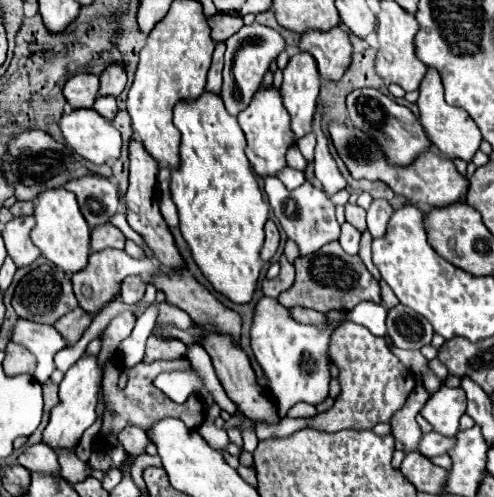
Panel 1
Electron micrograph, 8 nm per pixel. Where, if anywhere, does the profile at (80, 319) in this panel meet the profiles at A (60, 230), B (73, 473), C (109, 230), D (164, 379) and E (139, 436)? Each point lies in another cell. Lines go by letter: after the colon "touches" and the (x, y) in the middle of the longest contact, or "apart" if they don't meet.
A: apart
B: apart
C: apart
D: apart
E: apart

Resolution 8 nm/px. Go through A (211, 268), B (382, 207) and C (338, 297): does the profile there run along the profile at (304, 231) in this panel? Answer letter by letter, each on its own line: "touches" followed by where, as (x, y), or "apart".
A: touches (270, 208)
B: apart
C: touches (319, 249)

